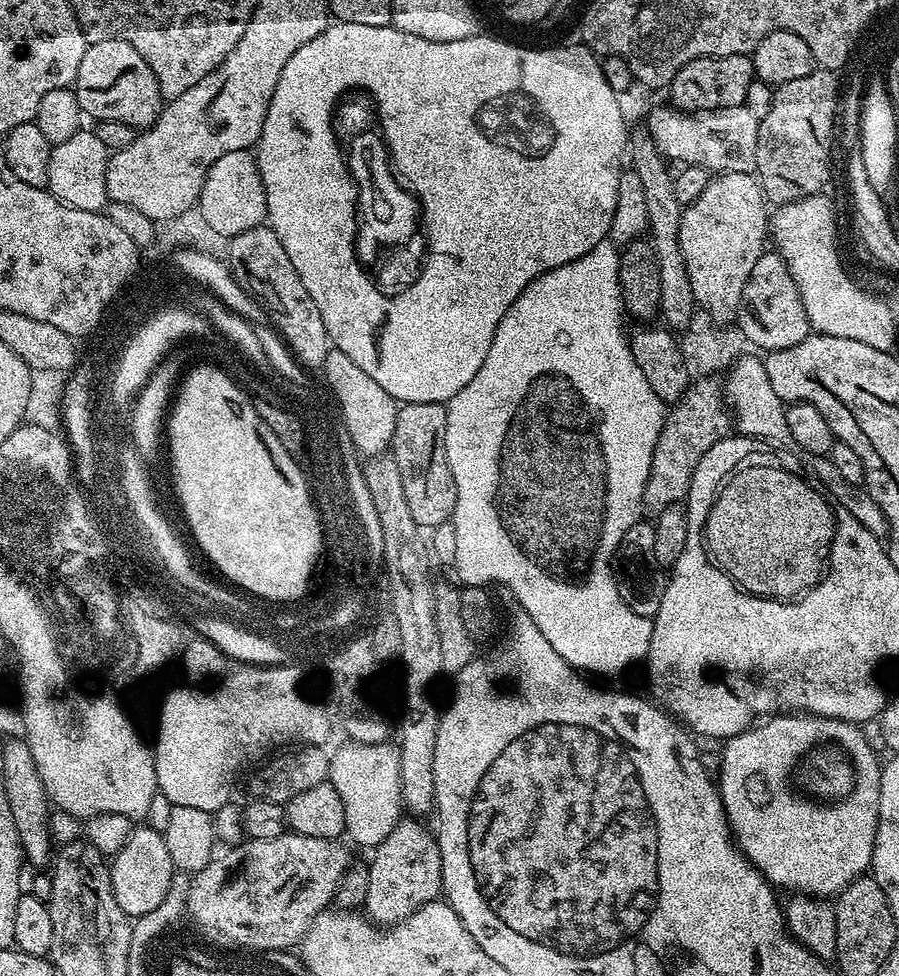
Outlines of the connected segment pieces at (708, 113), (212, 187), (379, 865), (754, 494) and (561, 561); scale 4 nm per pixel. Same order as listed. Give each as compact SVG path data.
M675 106L652 108L648 112L646 131L654 146L669 161L677 165L702 166L713 174L722 172L755 173L758 158L758 130L760 120L743 106L700 110L689 114Z
M230 150L230 154L218 158L218 162L214 162L206 174L198 207L210 229L227 238L261 227L265 223L268 207L255 155L249 150Z
M401 818L393 828L393 832L374 848L372 860L368 864L368 885L366 898L362 908L369 920L377 926L391 926L405 920L410 914L418 911L423 904L441 895L444 879L442 878L442 862L440 861L440 845L437 837L432 836L419 824L416 818Z
M764 464L748 467L741 467L721 487L703 533L710 538L712 554L728 568L737 587L768 599L799 597L826 570L836 512L829 497L803 475L795 476L784 468L767 468Z
M605 242L594 246L582 258L574 262L566 262L566 266L558 266L549 272L543 272L534 282L518 294L518 298L506 310L502 322L498 322L498 330L494 334L494 342L490 342L490 350L486 354L486 362L458 390L458 394L446 401L446 458L450 466L450 474L456 487L456 505L452 511L450 529L456 535L456 572L464 579L465 585L487 585L493 580L504 588L512 591L519 607L538 626L538 630L554 646L556 653L577 670L585 673L601 672L604 676L612 676L615 672L624 672L631 664L645 659L652 637L652 620L647 616L634 614L626 602L618 594L618 586L612 577L612 555L622 542L622 534L630 530L630 526L638 523L642 516L644 503L642 494L646 490L646 478L650 474L652 451L658 442L658 434L664 425L666 405L654 394L650 382L646 382L646 374L638 370L638 362L634 362L634 354L629 337L624 336L624 320L622 315L622 297L620 294L620 252L617 245Z

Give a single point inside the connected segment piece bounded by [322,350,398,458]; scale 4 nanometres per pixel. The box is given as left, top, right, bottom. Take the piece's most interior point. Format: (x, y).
(369, 413)

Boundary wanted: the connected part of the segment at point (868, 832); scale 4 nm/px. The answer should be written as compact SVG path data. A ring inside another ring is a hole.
M777 714L769 716L763 722L753 723L751 728L744 732L739 732L736 736L729 736L723 741L724 753L720 756L720 780L718 776L718 791L720 800L724 803L724 813L728 815L728 826L732 830L732 835L740 849L749 860L752 861L753 866L761 872L767 879L768 883L780 888L793 888L791 891L796 894L811 894L817 898L832 898L851 882L857 880L859 876L865 875L872 866L872 851L874 850L874 842L876 841L876 823L878 822L878 794L880 793L880 769L882 767L881 761L876 761L878 756L877 749L871 748L866 742L866 738L860 733L857 725L851 724L849 720L831 720L829 716L813 716L811 714Z

